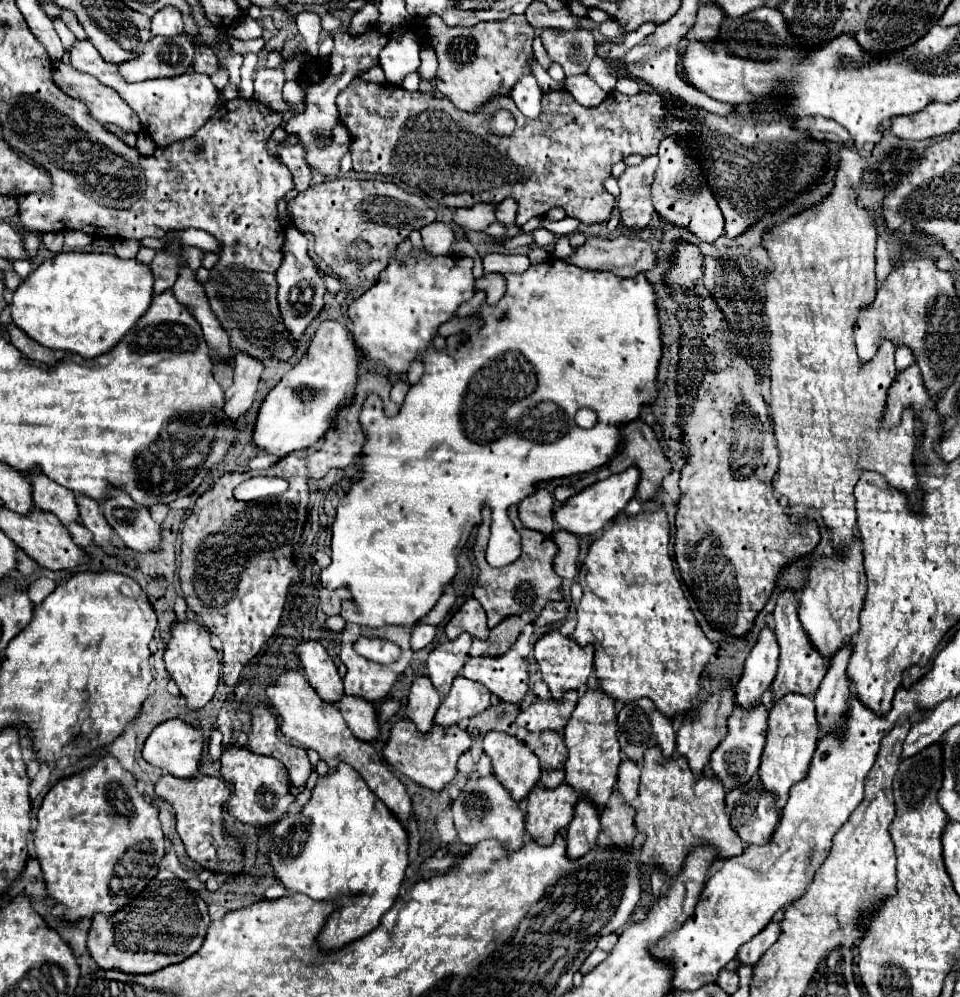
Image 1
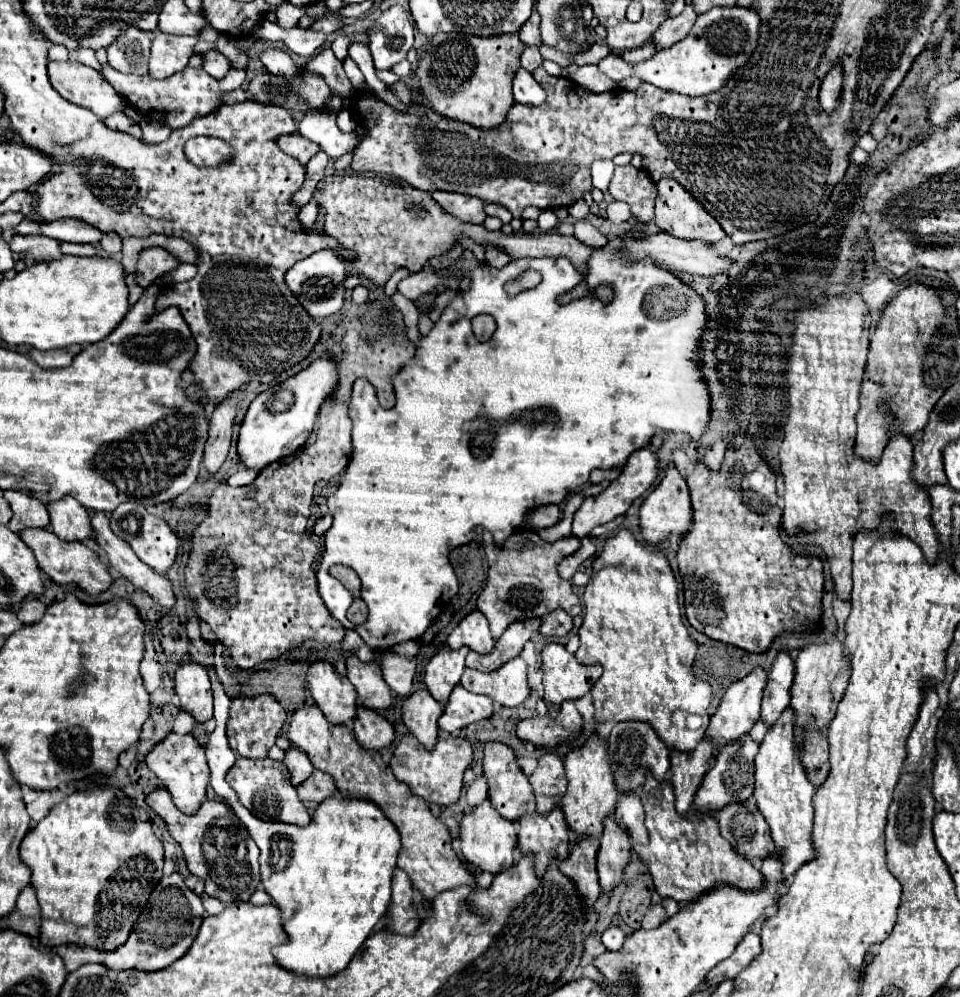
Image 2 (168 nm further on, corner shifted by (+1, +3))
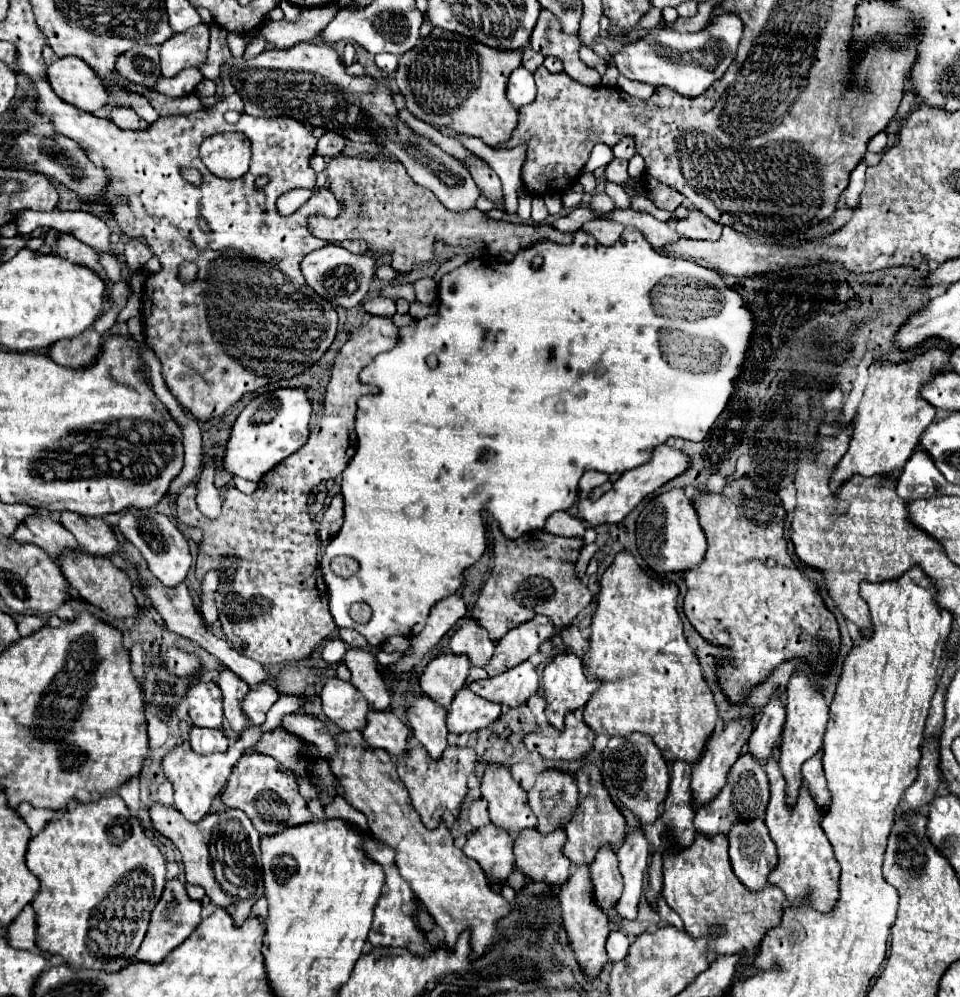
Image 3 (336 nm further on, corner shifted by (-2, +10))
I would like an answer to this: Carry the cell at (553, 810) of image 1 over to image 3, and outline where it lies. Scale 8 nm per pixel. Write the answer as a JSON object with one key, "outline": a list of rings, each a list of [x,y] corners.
{"outline":[[[562,828],[552,834],[538,834],[524,830],[514,842],[516,868],[528,882],[544,882],[548,886],[562,886],[570,878],[570,862],[562,854],[566,834]]]}

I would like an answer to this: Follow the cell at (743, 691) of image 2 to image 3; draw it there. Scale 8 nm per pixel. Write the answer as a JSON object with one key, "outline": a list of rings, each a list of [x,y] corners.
{"outline":[[[736,720],[736,722],[728,722],[722,728],[720,734],[714,732],[710,736],[708,746],[706,746],[702,758],[692,766],[692,782],[690,782],[690,788],[692,788],[692,794],[694,794],[694,808],[700,808],[700,806],[712,802],[720,794],[722,786],[726,784],[726,778],[728,778],[728,772],[730,772],[732,764],[738,760],[742,746],[746,744],[746,740],[752,734],[752,728],[754,728],[754,722],[752,720]]]}

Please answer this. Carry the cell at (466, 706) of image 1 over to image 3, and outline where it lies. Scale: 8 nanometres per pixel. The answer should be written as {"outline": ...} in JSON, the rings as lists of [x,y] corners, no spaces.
{"outline":[[[462,688],[448,710],[448,730],[454,734],[476,732],[488,728],[494,720],[500,718],[500,706],[496,702],[486,702],[474,692]]]}

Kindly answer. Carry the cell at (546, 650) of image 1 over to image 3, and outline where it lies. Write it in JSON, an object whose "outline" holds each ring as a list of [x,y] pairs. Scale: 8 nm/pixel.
{"outline":[[[566,652],[566,654],[558,654],[554,658],[554,662],[544,668],[542,688],[544,688],[544,698],[546,698],[546,718],[556,730],[562,730],[564,728],[564,716],[568,712],[578,710],[578,708],[584,708],[586,702],[590,700],[590,696],[598,690],[598,682],[590,682],[584,676],[580,658]]]}

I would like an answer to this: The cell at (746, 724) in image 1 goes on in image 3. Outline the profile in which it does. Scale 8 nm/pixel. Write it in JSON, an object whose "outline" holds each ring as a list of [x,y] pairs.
{"outline":[[[750,754],[740,756],[736,760],[736,764],[732,766],[732,770],[728,774],[728,784],[722,788],[718,798],[696,810],[694,828],[696,828],[698,834],[702,834],[706,838],[712,838],[716,834],[728,836],[734,822],[754,820],[754,818],[762,818],[764,820],[768,800],[770,800],[770,790],[768,790],[766,772],[762,770],[762,766],[758,766],[758,762],[754,762],[754,758]]]}

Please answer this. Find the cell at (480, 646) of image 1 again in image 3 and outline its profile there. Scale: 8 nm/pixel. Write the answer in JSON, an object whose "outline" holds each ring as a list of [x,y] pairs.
{"outline":[[[534,618],[530,622],[524,622],[516,630],[510,630],[506,638],[496,642],[494,656],[484,668],[470,668],[470,674],[466,678],[466,686],[476,680],[486,680],[502,674],[504,670],[510,670],[524,660],[528,660],[534,652],[538,652],[540,644],[550,640],[556,634],[556,626],[548,618]]]}

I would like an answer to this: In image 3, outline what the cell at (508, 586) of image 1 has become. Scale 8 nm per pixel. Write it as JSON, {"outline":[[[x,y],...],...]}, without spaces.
{"outline":[[[498,524],[492,526],[494,536],[494,568],[484,584],[472,618],[484,626],[492,642],[498,642],[508,630],[542,614],[548,616],[556,628],[566,628],[582,608],[592,602],[592,592],[580,582],[574,572],[576,554],[582,548],[580,538],[560,538],[544,530],[534,530],[518,540],[508,540]]]}

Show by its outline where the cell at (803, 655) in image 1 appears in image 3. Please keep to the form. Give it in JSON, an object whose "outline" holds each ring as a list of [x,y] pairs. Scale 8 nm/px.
{"outline":[[[774,696],[770,700],[770,704],[766,706],[764,714],[760,716],[750,740],[748,740],[748,746],[750,746],[750,754],[764,766],[770,756],[772,756],[772,750],[776,748],[776,742],[780,740],[780,734],[782,734],[782,726],[784,726],[784,702],[782,698]]]}

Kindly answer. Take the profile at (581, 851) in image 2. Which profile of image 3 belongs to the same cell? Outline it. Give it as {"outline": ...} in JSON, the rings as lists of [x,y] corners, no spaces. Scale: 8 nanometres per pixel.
{"outline":[[[578,866],[574,870],[574,874],[566,882],[566,886],[562,886],[558,900],[560,900],[564,930],[568,934],[570,948],[574,950],[576,962],[580,964],[584,976],[588,980],[592,980],[608,964],[608,956],[606,956],[604,944],[606,944],[606,938],[610,934],[610,922],[608,922],[606,912],[598,910],[598,906],[594,906],[594,902],[590,902],[590,874],[588,874],[588,866]]]}

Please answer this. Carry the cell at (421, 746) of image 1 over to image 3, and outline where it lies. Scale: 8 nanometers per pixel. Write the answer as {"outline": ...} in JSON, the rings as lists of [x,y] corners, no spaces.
{"outline":[[[448,746],[442,760],[432,760],[426,750],[414,748],[408,752],[402,762],[398,762],[398,776],[408,788],[410,800],[416,806],[418,814],[422,816],[422,824],[426,828],[438,828],[444,822],[444,812],[450,812],[454,818],[460,816],[462,800],[468,794],[468,776],[474,772],[476,766],[476,752],[472,748],[458,748]]]}

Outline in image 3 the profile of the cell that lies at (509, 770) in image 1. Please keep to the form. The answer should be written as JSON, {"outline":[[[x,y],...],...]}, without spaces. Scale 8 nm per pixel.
{"outline":[[[486,766],[480,790],[482,798],[488,802],[490,822],[496,828],[510,834],[536,828],[536,818],[528,806],[526,792],[518,782],[514,782],[506,766]]]}

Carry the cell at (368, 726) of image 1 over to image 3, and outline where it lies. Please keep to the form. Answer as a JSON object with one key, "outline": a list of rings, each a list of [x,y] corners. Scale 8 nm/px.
{"outline":[[[370,712],[368,714],[368,724],[366,724],[362,736],[364,736],[364,740],[368,742],[370,748],[382,748],[390,756],[396,756],[396,758],[404,758],[408,754],[408,750],[410,750],[410,746],[406,742],[408,728],[392,712]]]}

